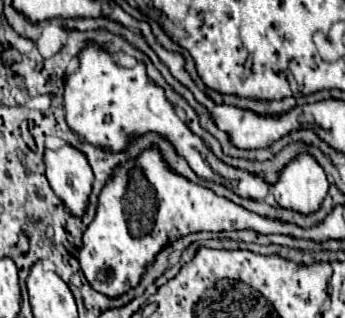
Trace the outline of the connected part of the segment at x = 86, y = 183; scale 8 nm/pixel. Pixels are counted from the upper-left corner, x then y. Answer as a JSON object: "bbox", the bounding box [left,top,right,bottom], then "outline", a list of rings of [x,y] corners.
{"bbox":[44,143,94,215],"outline":[[[66,143],[56,151],[46,149],[44,163],[54,193],[64,201],[72,215],[84,215],[94,181],[86,155]]]}

